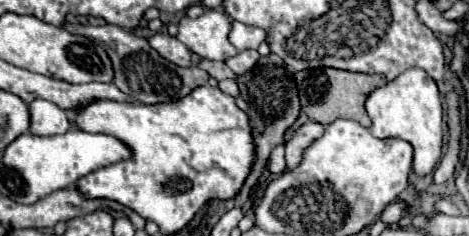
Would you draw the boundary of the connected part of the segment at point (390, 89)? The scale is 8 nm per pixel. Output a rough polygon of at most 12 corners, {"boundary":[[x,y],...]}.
{"boundary":[[409,68],[367,98],[377,138],[413,146],[427,176],[443,150],[437,84]]}

